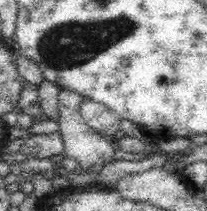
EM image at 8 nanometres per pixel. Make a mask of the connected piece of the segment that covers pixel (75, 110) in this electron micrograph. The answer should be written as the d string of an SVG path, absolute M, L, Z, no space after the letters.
M62 88L58 99L61 112L58 123L63 138L63 155L77 159L81 167L113 162L115 150L111 143L106 137L97 136L96 131L83 121L81 105L85 97L71 89Z

